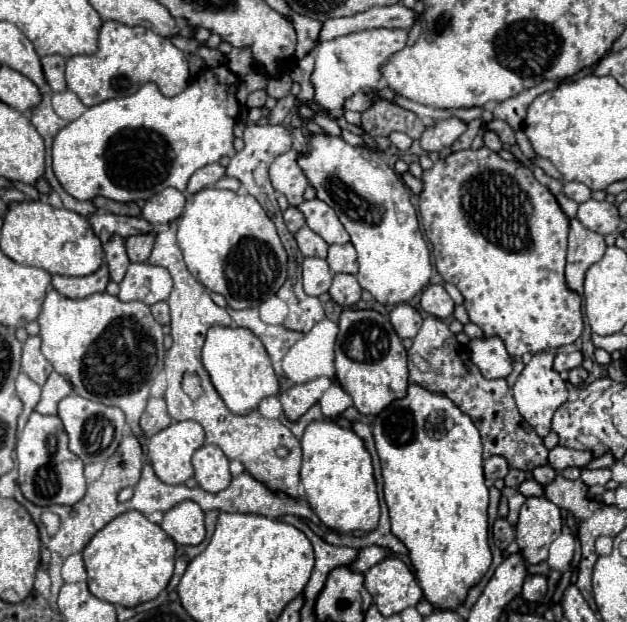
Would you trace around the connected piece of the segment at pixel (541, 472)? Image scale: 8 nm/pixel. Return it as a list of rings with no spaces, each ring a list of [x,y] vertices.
[[[543,465],[543,467],[537,467],[537,469],[533,471],[533,477],[535,477],[537,483],[547,485],[547,483],[551,483],[551,481],[557,477],[557,471],[555,471],[553,467],[549,467],[549,465]]]

